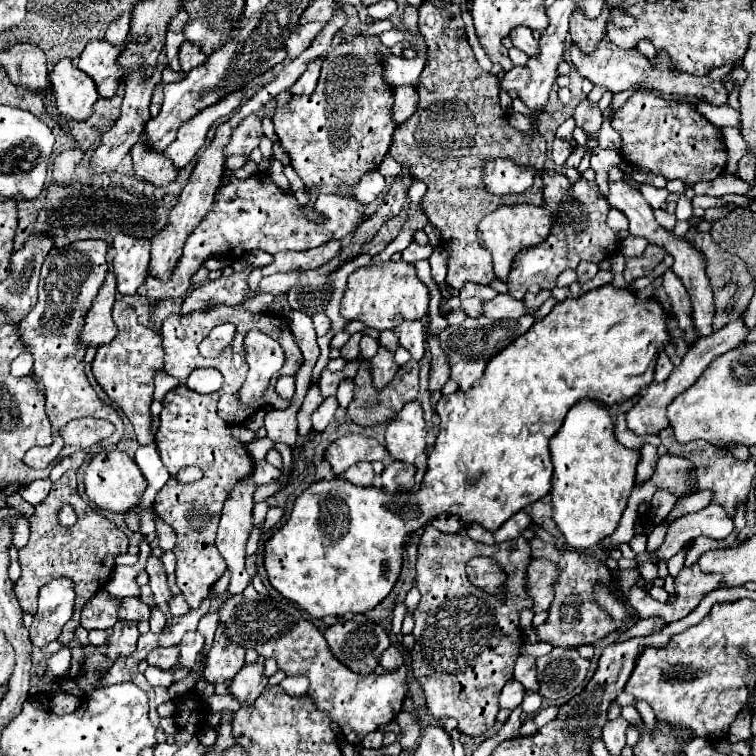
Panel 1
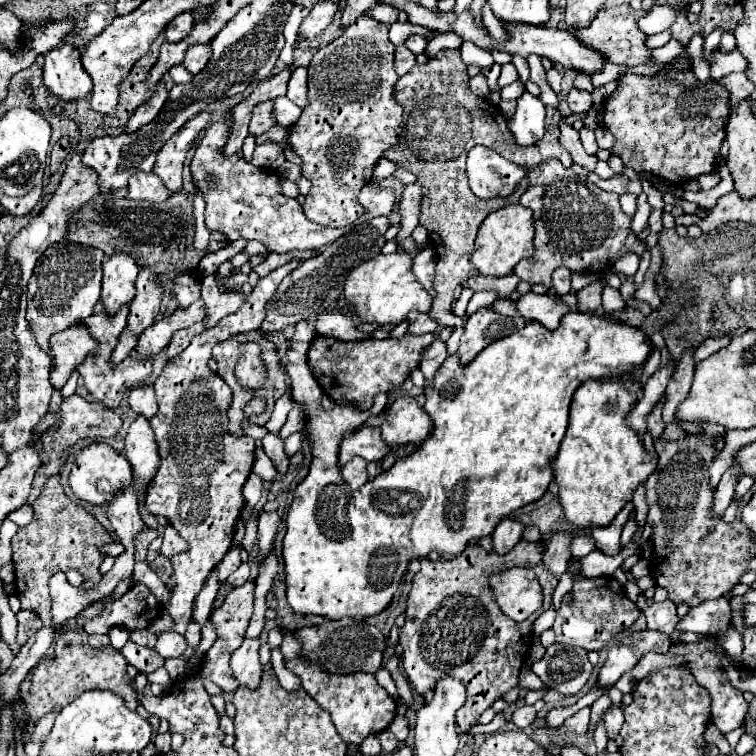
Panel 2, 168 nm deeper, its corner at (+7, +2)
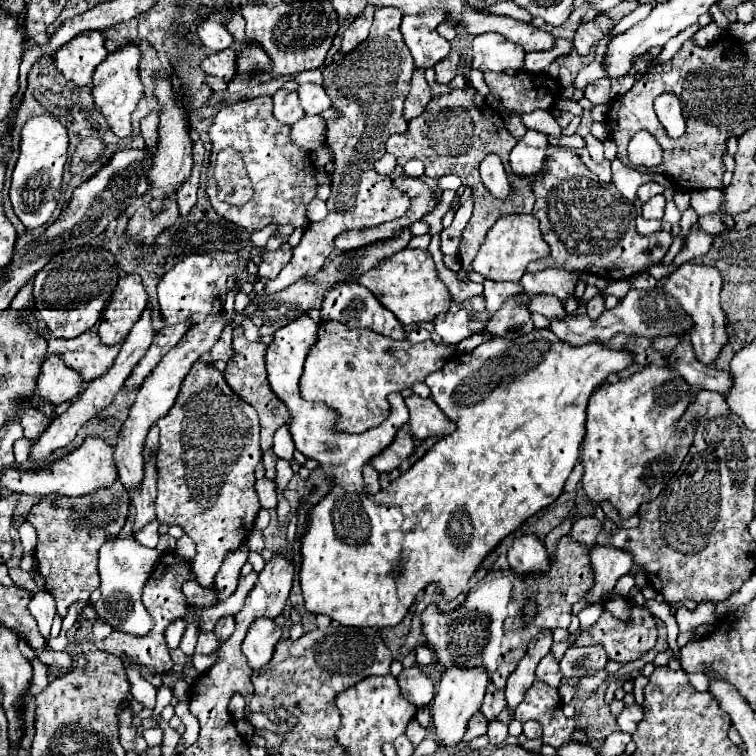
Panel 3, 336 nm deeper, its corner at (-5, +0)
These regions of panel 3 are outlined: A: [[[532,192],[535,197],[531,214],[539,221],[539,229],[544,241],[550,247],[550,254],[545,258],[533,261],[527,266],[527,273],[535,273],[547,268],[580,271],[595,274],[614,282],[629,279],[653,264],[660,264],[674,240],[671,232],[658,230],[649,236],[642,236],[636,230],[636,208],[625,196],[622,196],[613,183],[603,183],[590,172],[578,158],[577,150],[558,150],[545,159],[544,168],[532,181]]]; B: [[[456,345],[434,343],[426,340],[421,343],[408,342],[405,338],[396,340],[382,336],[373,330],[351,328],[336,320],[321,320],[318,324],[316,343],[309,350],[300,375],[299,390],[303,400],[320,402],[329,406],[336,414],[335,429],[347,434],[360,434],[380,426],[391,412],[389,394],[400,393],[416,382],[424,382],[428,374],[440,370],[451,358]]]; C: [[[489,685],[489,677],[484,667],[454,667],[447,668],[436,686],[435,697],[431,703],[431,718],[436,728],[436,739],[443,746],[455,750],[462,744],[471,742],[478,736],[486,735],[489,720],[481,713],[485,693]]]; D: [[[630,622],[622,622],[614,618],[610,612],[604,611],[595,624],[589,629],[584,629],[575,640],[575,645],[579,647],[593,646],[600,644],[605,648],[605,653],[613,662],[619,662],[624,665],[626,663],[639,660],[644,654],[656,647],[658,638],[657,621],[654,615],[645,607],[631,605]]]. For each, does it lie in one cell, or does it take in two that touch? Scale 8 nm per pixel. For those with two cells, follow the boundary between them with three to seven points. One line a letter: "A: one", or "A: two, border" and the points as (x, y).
A: one
B: one
C: two, border (480, 711), (478, 710), (468, 720), (466, 730), (461, 737), (460, 741), (462, 743)
D: one

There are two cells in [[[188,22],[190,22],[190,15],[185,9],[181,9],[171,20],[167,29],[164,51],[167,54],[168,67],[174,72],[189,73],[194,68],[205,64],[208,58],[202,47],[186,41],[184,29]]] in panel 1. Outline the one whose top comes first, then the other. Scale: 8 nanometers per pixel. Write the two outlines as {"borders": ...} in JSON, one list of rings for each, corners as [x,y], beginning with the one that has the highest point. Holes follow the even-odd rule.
{"borders":[[[[185,9],[174,16],[167,29],[166,41],[164,46],[165,54],[167,54],[168,67],[174,72],[181,72],[181,63],[178,58],[180,46],[186,41],[186,24],[190,22],[190,15],[187,14]]],[[[185,41],[182,46],[180,46],[178,58],[181,63],[182,72],[189,73],[191,70],[194,70],[194,68],[205,64],[208,55],[205,54],[202,47]]]]}

